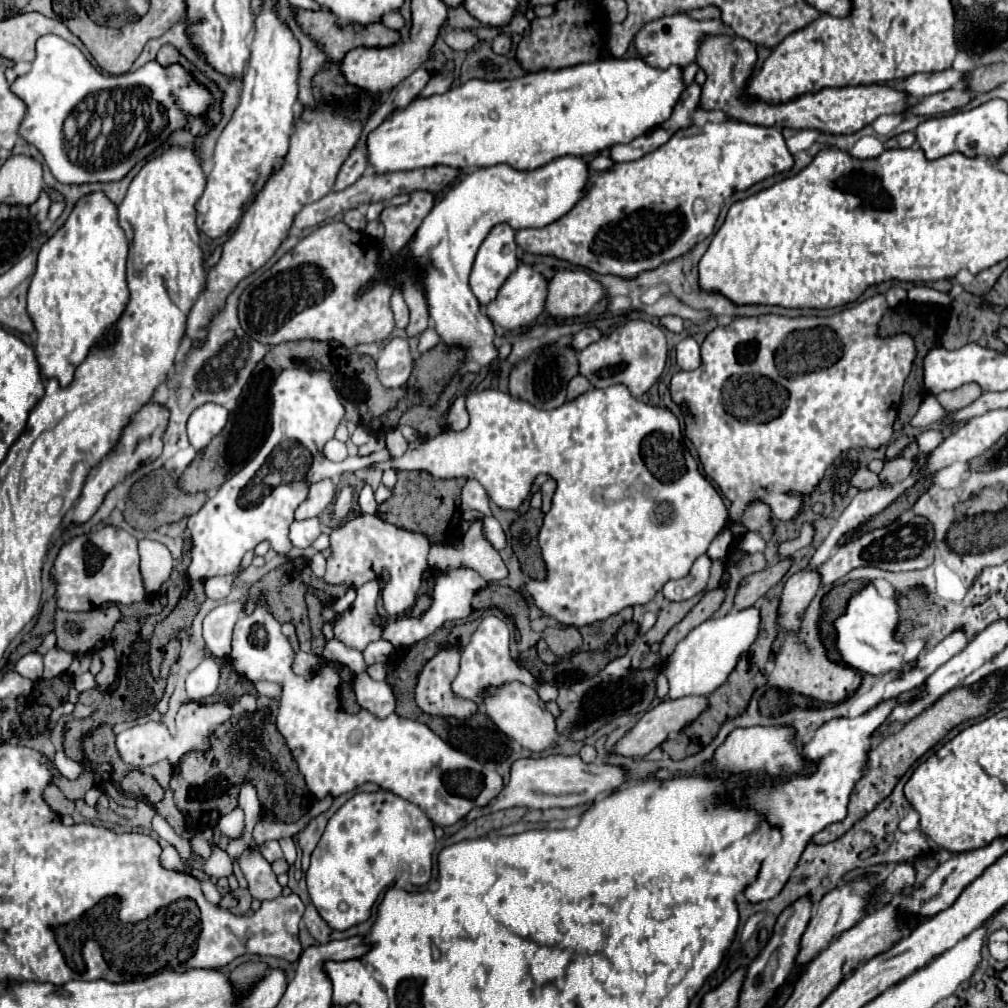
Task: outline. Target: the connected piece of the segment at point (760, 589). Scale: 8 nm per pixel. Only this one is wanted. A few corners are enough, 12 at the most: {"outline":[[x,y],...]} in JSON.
{"outline":[[781,560],[741,580],[733,608],[751,608],[789,570]]}

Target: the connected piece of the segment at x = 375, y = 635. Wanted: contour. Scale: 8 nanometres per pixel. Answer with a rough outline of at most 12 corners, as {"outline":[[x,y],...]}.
{"outline":[[377,580],[357,588],[355,602],[335,620],[335,638],[365,650],[381,638],[373,622]]}

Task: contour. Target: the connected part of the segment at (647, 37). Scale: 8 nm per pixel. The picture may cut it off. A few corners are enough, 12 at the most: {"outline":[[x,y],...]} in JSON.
{"outline":[[687,12],[647,22],[633,44],[641,60],[665,70],[695,62],[721,20]]}

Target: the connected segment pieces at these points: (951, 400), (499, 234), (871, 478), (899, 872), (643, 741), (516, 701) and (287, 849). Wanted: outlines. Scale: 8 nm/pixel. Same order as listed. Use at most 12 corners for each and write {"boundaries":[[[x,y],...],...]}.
{"boundaries":[[[975,382],[937,396],[945,414],[969,406],[983,394]],[[497,224],[483,240],[471,270],[479,304],[517,268],[515,232]],[[861,466],[847,484],[857,490],[877,486],[877,474]],[[901,862],[885,880],[889,890],[913,882],[915,868]],[[705,696],[663,700],[611,748],[643,758],[705,710]],[[507,682],[485,690],[485,714],[531,752],[557,740],[539,694]],[[281,838],[285,860],[293,864],[297,858],[295,844],[291,838]]]}

